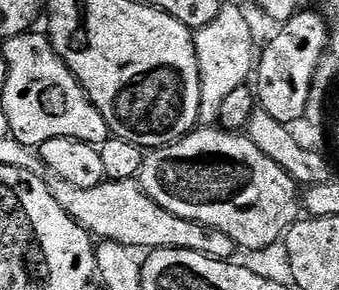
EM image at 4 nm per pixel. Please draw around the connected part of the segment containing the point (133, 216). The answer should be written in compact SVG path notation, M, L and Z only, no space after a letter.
M51 175L49 186L61 209L65 209L75 220L90 229L96 240L120 243L132 249L180 247L226 260L237 250L237 244L223 231L207 227L203 223L194 223L185 217L177 217L157 205L143 192L142 186L135 179L105 181L93 189L77 189L69 185L69 181Z

